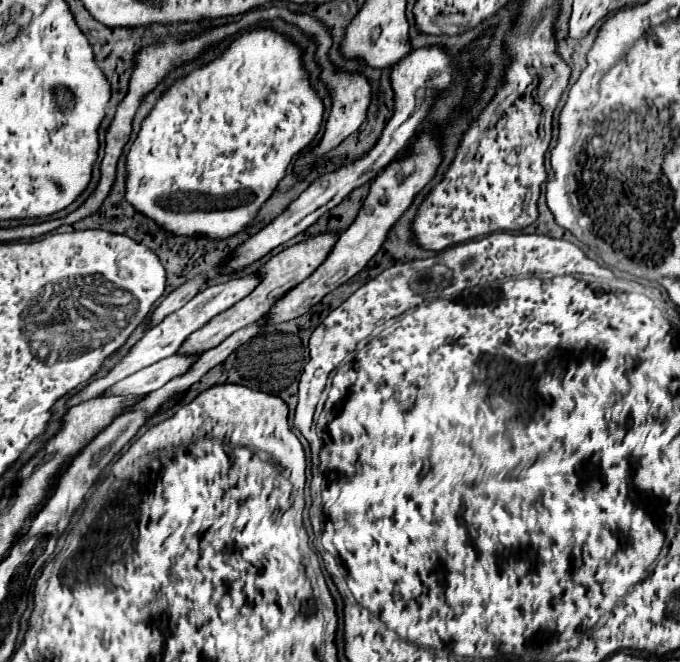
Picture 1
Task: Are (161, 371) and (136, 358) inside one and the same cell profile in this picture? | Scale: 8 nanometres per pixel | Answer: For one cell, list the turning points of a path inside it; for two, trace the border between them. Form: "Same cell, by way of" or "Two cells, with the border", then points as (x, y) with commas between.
Two cells, with the border (103, 395), (108, 388), (117, 384), (120, 380), (124, 380), (124, 378), (139, 372), (142, 368), (150, 367), (152, 364), (178, 353)

